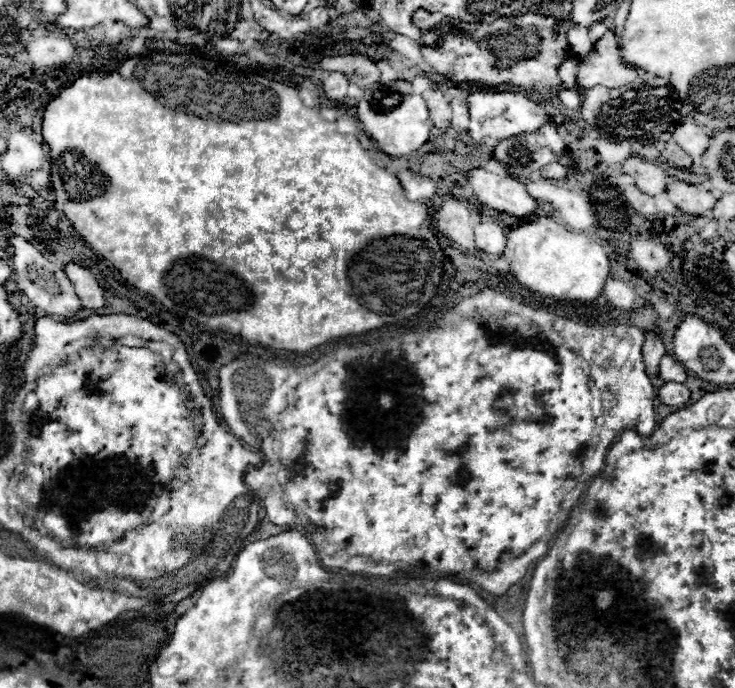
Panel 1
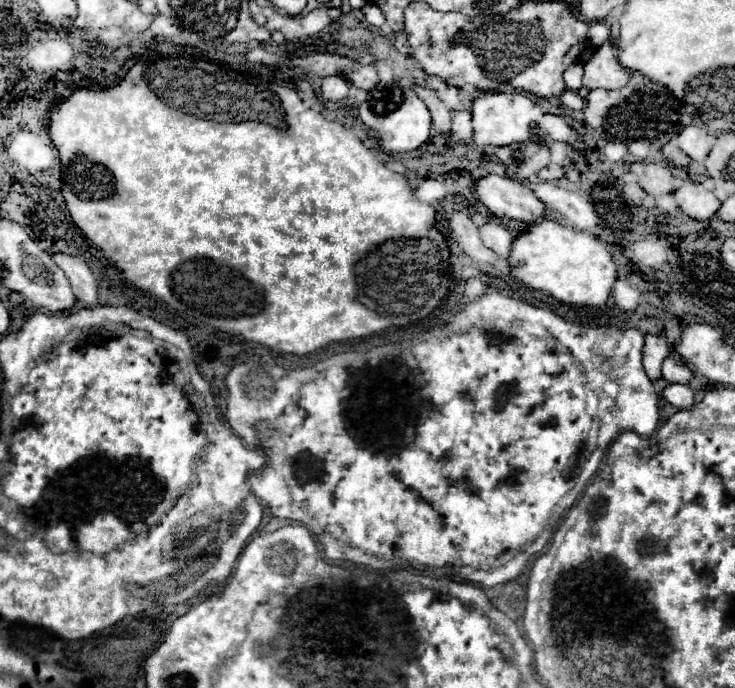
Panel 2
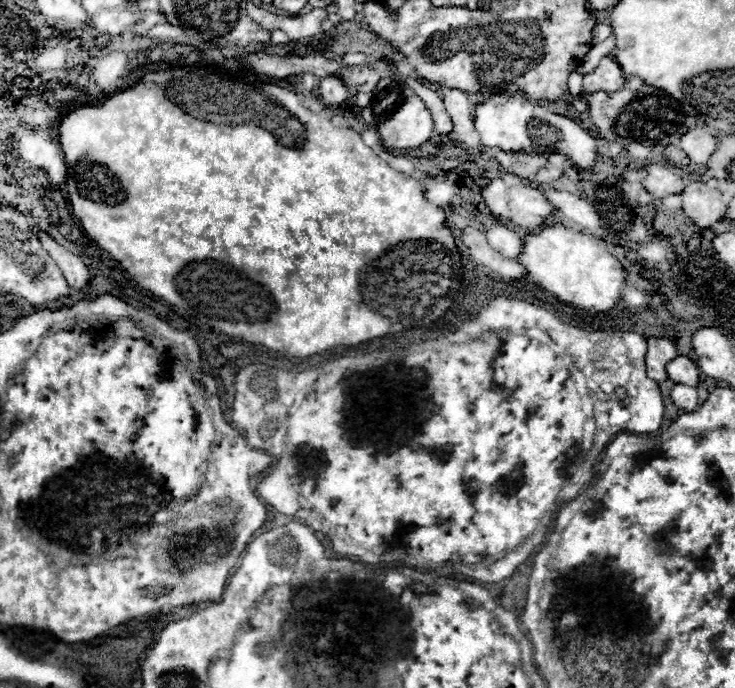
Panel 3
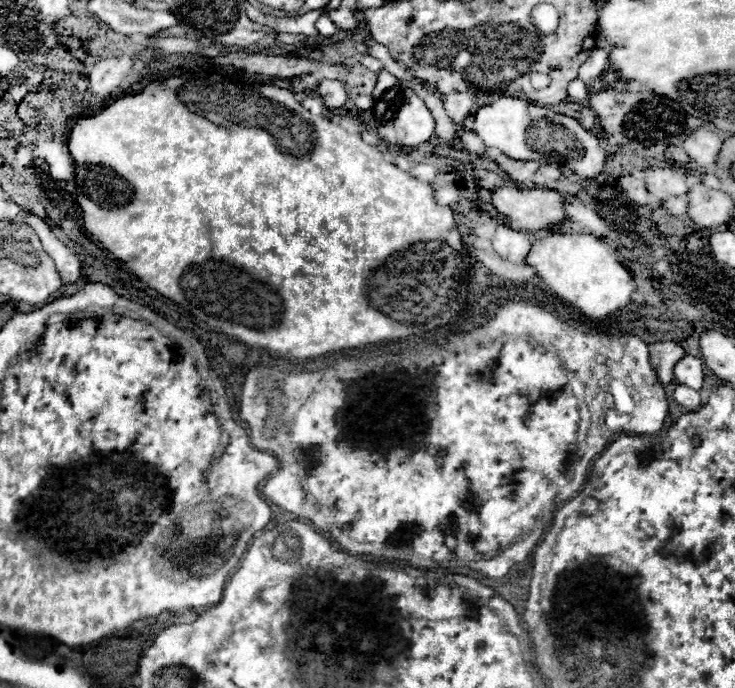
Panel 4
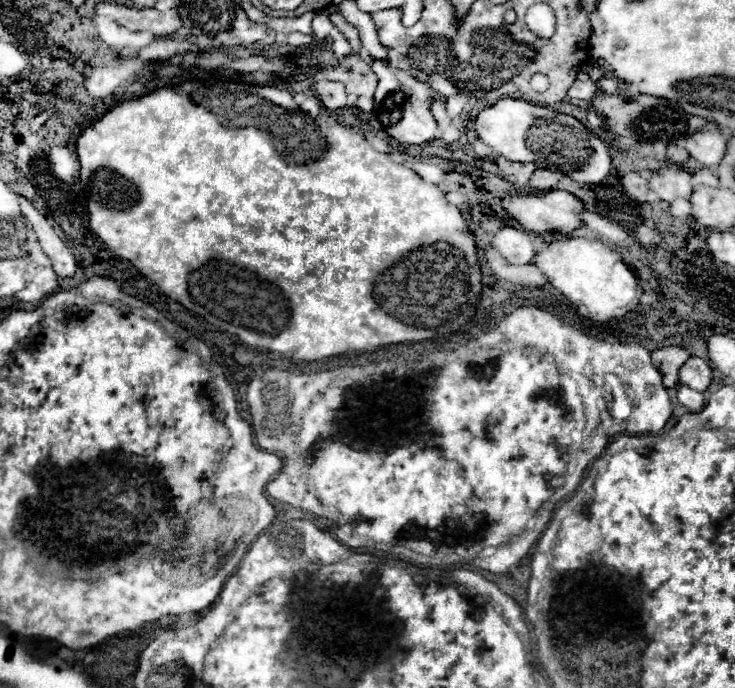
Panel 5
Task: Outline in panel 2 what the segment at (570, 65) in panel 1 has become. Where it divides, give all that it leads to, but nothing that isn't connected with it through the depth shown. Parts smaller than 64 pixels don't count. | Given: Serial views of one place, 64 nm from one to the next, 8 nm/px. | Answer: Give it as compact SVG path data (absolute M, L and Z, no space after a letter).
M574 64L564 72L564 82L568 90L580 90L582 88L582 64Z

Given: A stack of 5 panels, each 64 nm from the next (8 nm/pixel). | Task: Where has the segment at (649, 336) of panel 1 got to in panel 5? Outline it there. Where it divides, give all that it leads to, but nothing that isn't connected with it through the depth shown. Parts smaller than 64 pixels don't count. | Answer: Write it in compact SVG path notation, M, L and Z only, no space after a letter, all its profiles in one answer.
M666 346L666 348L652 352L652 364L660 370L660 374L664 378L662 382L666 388L678 386L678 372L680 372L682 364L686 364L688 358L690 358L690 354L678 346Z

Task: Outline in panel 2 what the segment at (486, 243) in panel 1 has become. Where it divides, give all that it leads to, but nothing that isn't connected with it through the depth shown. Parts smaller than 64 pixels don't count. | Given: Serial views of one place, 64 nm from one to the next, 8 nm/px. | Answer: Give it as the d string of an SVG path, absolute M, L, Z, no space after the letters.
M540 220L538 224L532 224L530 230L520 234L516 240L514 234L504 226L484 224L480 228L480 238L496 254L510 254L508 260L514 266L512 276L516 276L530 288L546 290L550 296L562 302L578 306L602 306L610 298L610 292L618 280L618 268L604 244L600 244L590 234L574 232L552 220Z

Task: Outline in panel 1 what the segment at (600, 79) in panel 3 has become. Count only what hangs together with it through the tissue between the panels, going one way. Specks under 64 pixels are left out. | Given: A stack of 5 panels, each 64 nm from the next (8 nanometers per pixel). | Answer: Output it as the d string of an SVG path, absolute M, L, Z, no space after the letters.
M610 30L594 44L586 60L580 60L578 86L582 88L592 88L592 86L618 88L618 86L632 82L636 76L638 76L636 68L628 66L620 58L618 38Z

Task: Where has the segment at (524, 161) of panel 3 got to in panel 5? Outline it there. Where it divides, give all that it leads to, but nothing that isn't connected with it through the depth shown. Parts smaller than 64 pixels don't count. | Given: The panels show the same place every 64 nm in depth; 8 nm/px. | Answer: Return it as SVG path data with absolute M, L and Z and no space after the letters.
M502 156L496 158L496 164L498 164L504 180L510 182L510 184L514 184L514 186L516 186L516 184L518 184L518 186L526 186L528 180L530 180L530 176L532 176L532 172L536 170L534 164L512 162L512 160L506 160L506 158L502 158Z

